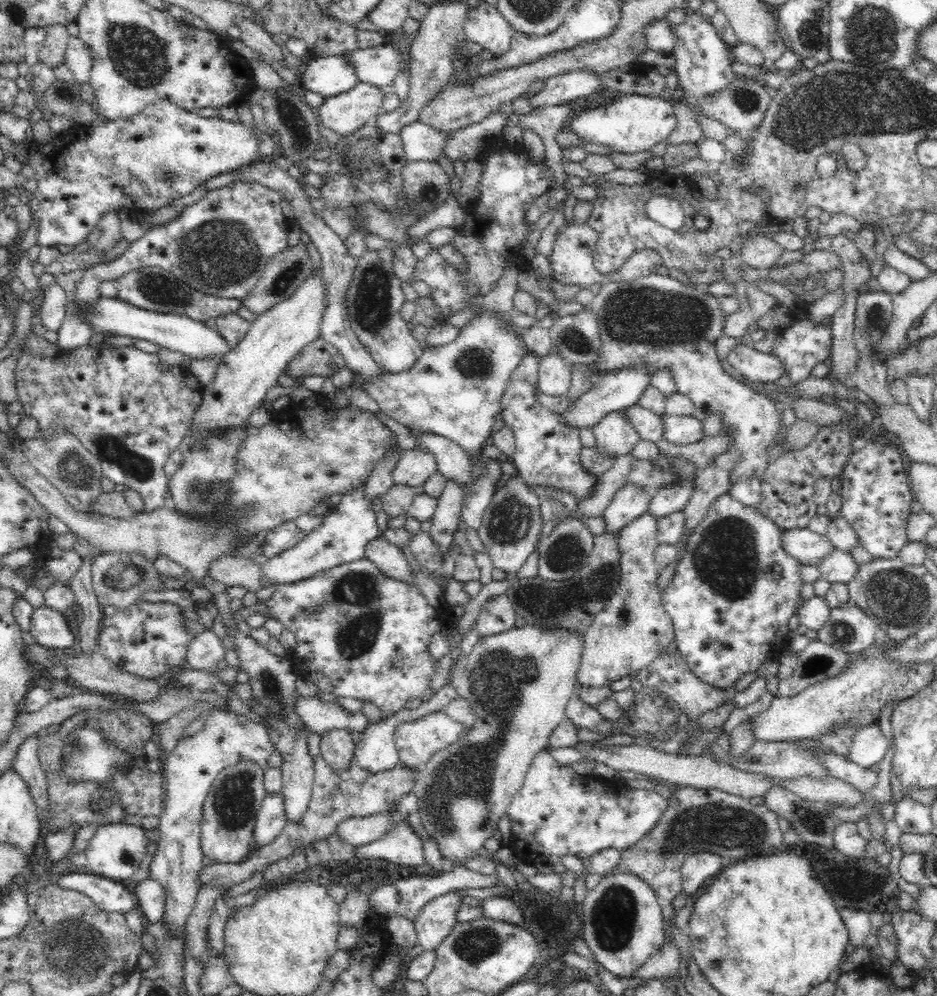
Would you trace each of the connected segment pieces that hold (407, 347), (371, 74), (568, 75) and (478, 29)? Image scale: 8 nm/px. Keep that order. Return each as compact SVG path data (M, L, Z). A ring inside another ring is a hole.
M370 250L358 258L346 301L352 329L376 365L382 371L403 374L416 365L428 346L416 341L408 328L409 322L400 313L405 299L400 287L401 280L395 275L391 258L392 253L385 250Z
M392 41L377 47L368 47L344 55L352 59L360 82L374 84L382 89L393 85L402 70L411 70L410 50L402 53Z
M574 69L545 80L545 87L537 95L528 97L533 108L545 104L564 104L594 94L602 86L602 77L598 73Z
M482 1L475 11L468 10L464 24L466 38L483 46L485 54L494 56L510 50L513 32L502 13Z

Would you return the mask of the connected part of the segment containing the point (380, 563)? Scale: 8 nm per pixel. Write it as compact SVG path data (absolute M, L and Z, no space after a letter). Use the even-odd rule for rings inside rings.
M383 536L373 538L364 547L364 558L373 562L383 573L398 580L410 580L409 564L401 548Z

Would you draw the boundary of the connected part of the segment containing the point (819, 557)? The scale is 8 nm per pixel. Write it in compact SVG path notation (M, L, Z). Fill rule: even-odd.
M807 527L786 529L786 534L782 534L782 545L800 564L810 566L820 564L830 552L837 549L826 533L819 535Z

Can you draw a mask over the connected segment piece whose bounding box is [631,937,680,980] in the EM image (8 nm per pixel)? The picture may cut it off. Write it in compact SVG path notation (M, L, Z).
M667 937L661 950L648 958L632 974L632 978L649 979L652 977L672 977L678 971L680 952L670 937Z

